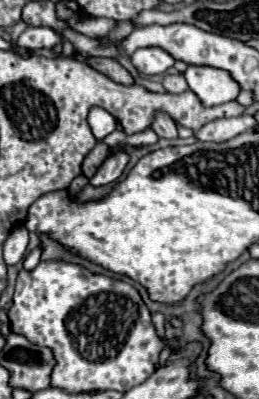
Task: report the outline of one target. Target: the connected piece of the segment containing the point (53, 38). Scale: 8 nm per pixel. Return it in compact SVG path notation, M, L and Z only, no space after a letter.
M28 27L16 41L18 47L26 49L50 49L60 43L60 35L50 27Z

